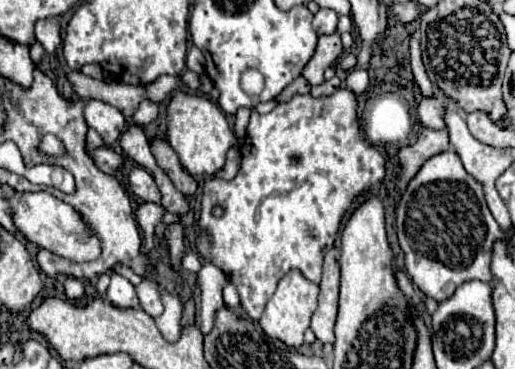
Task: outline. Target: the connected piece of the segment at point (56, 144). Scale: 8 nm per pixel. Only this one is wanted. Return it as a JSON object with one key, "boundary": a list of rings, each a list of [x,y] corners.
{"boundary":[[[46,135],[42,139],[42,145],[40,145],[42,153],[50,153],[50,155],[62,155],[62,143],[54,137],[54,135]]]}

